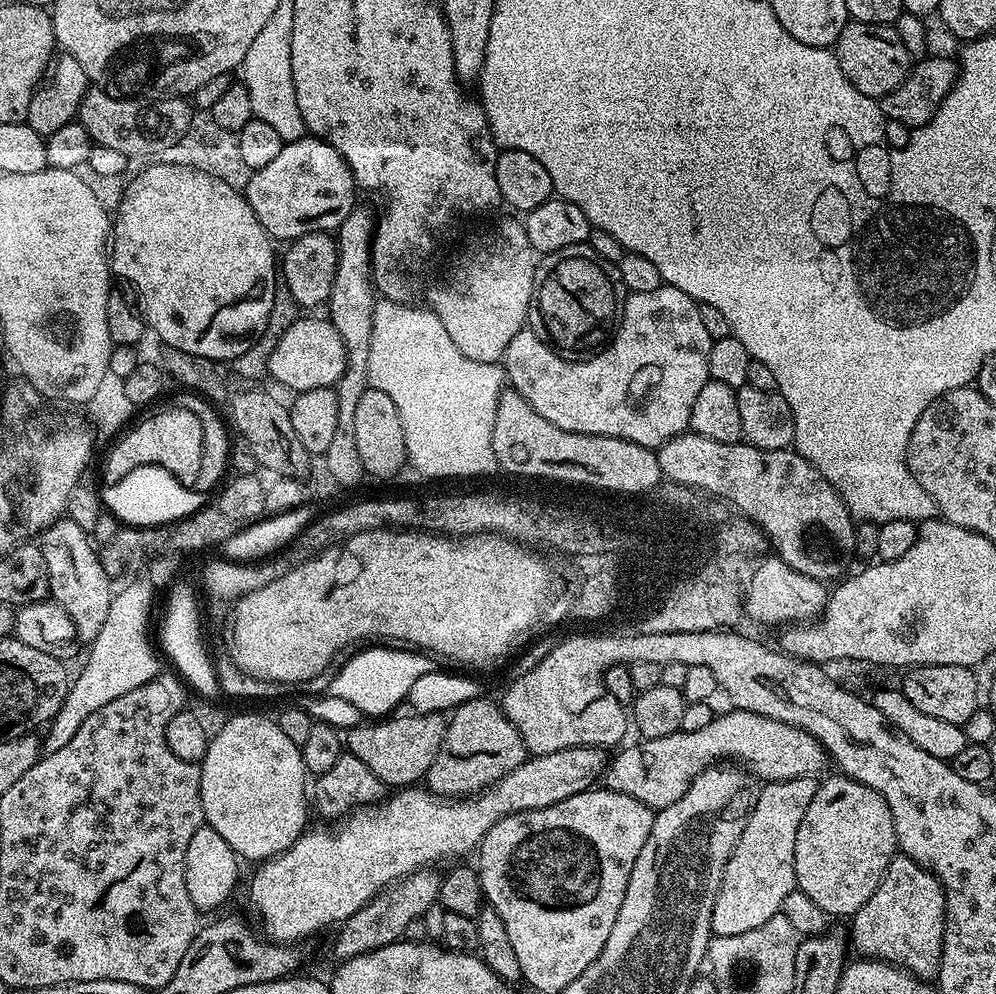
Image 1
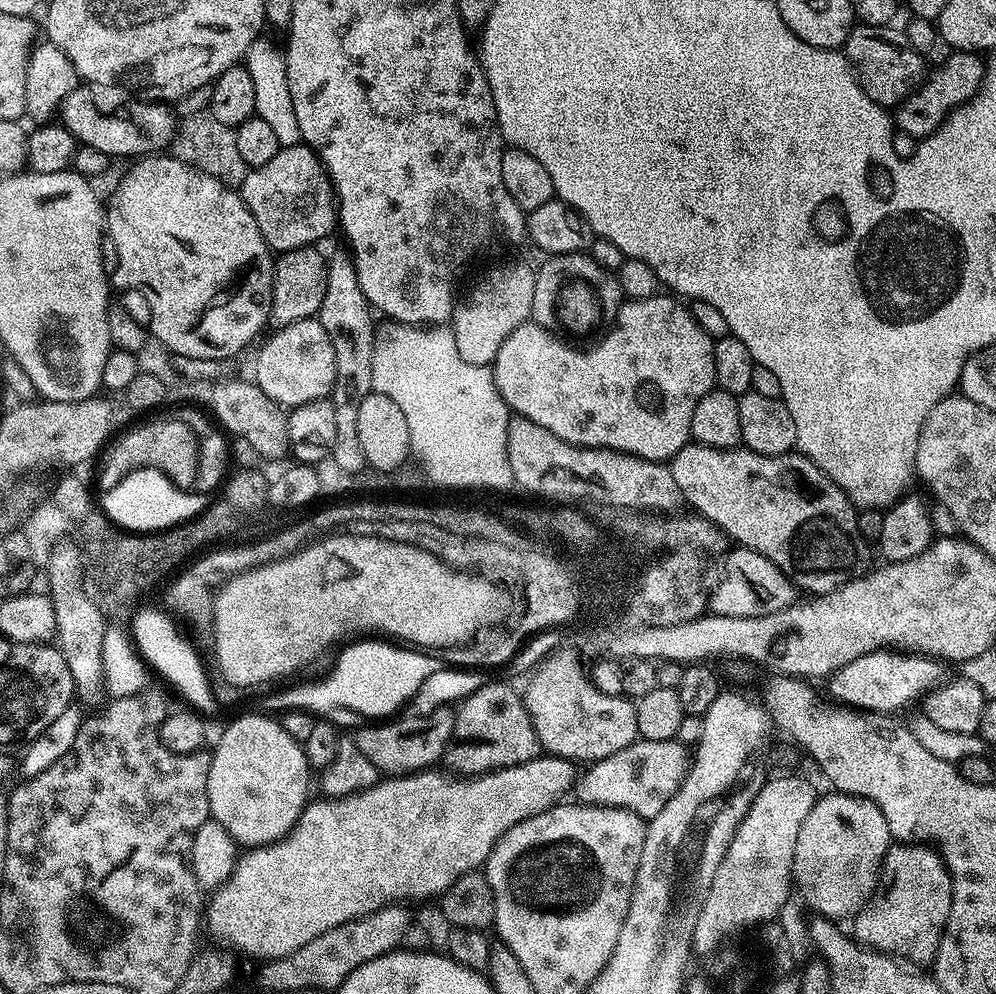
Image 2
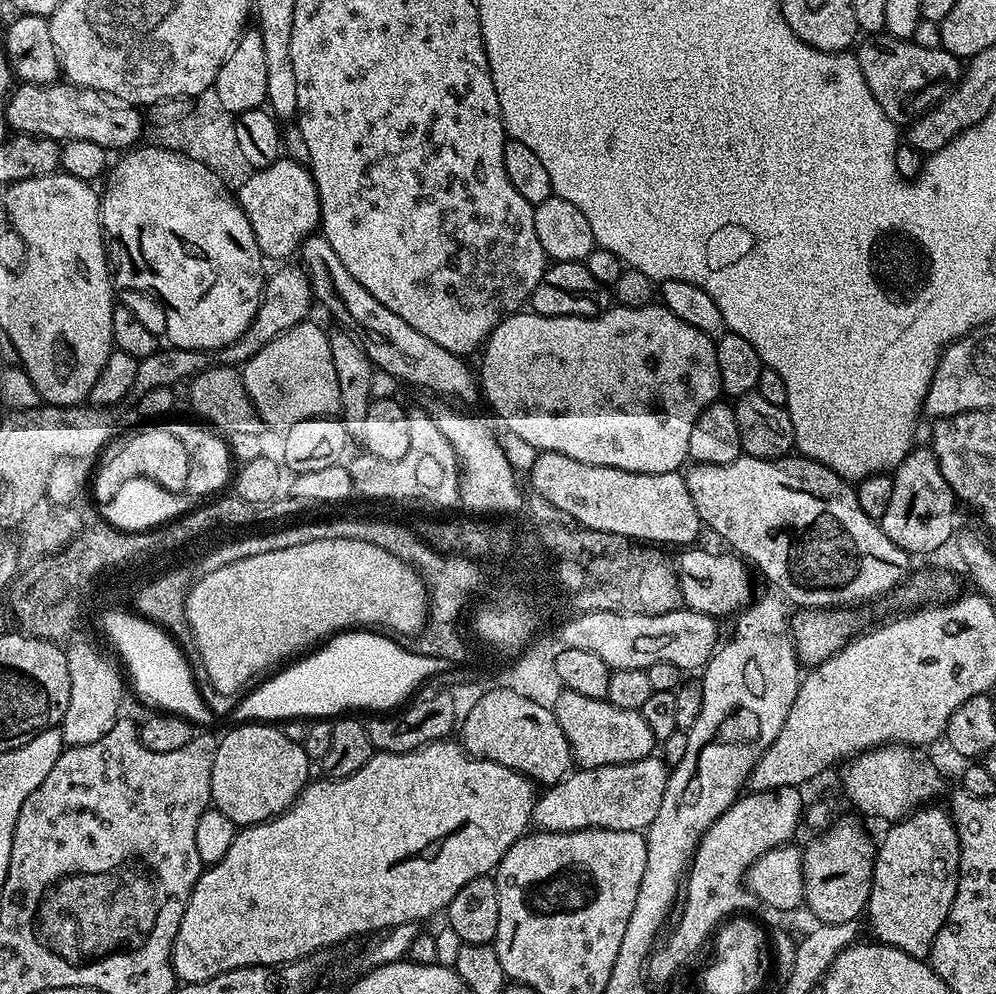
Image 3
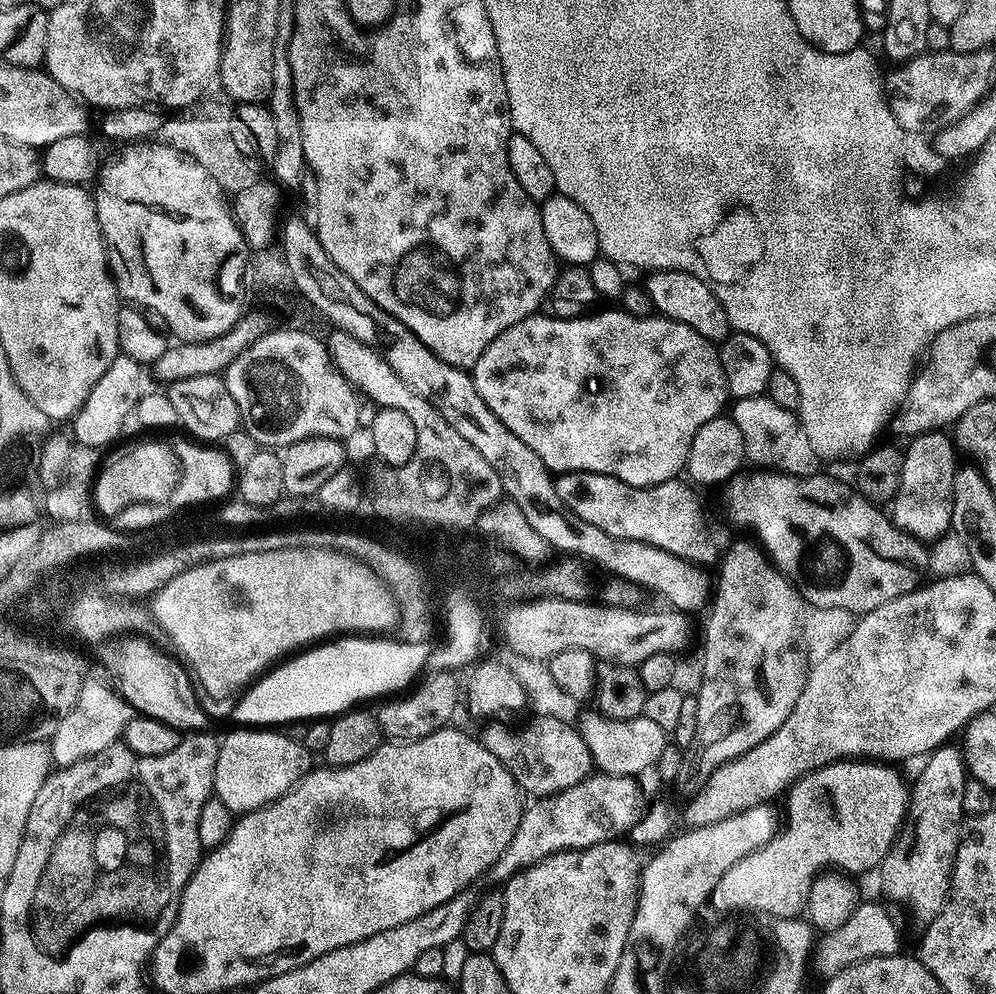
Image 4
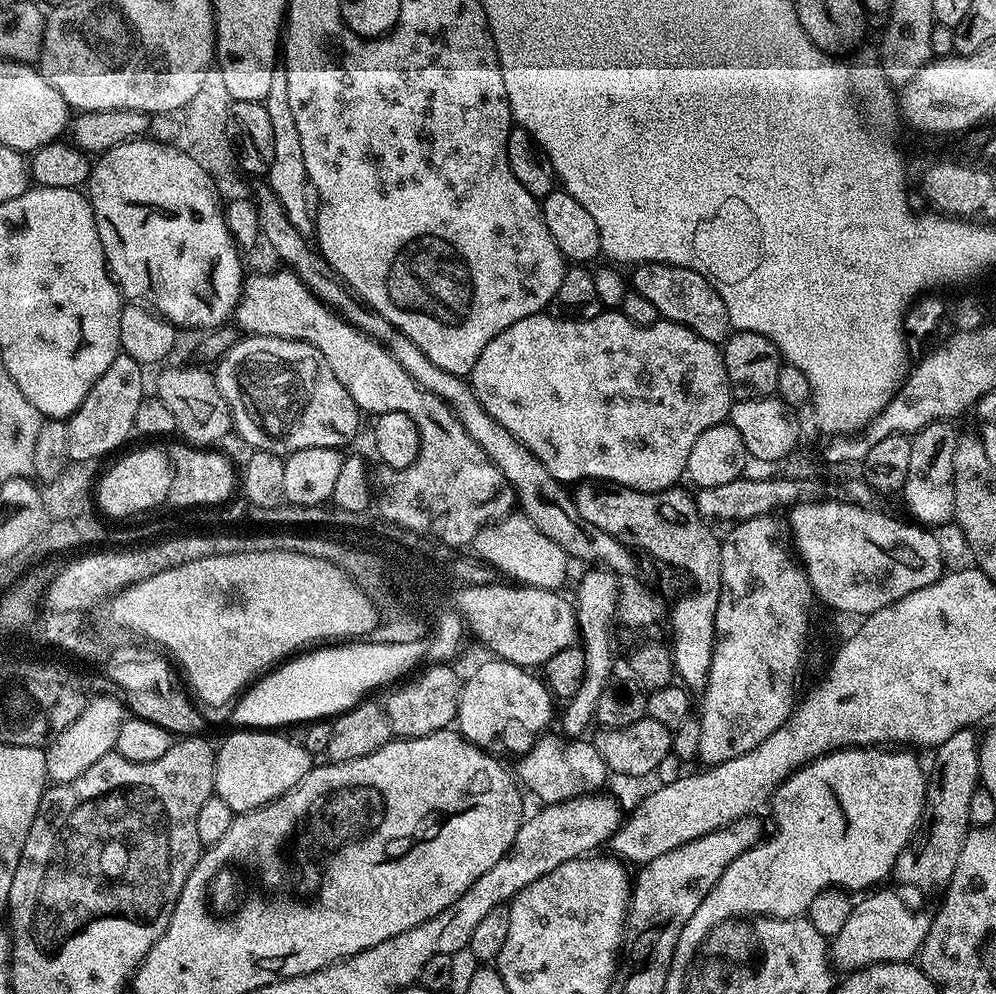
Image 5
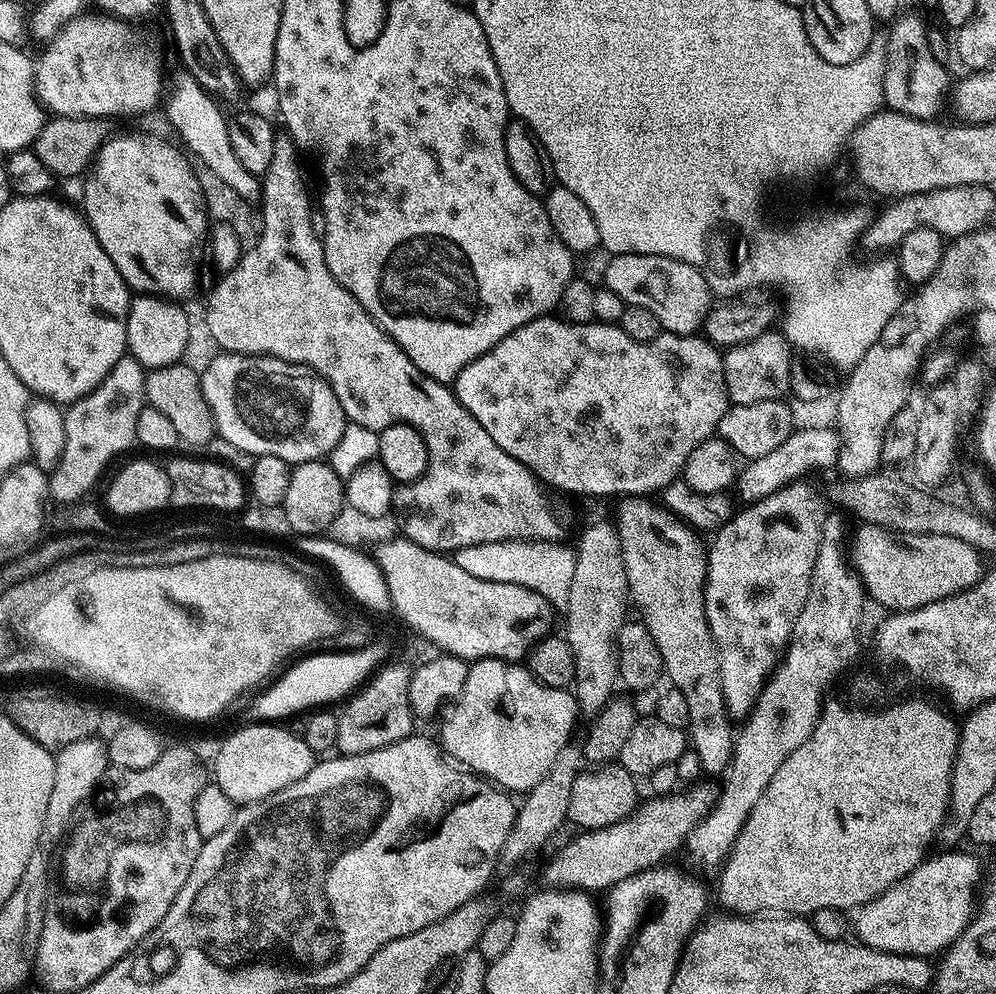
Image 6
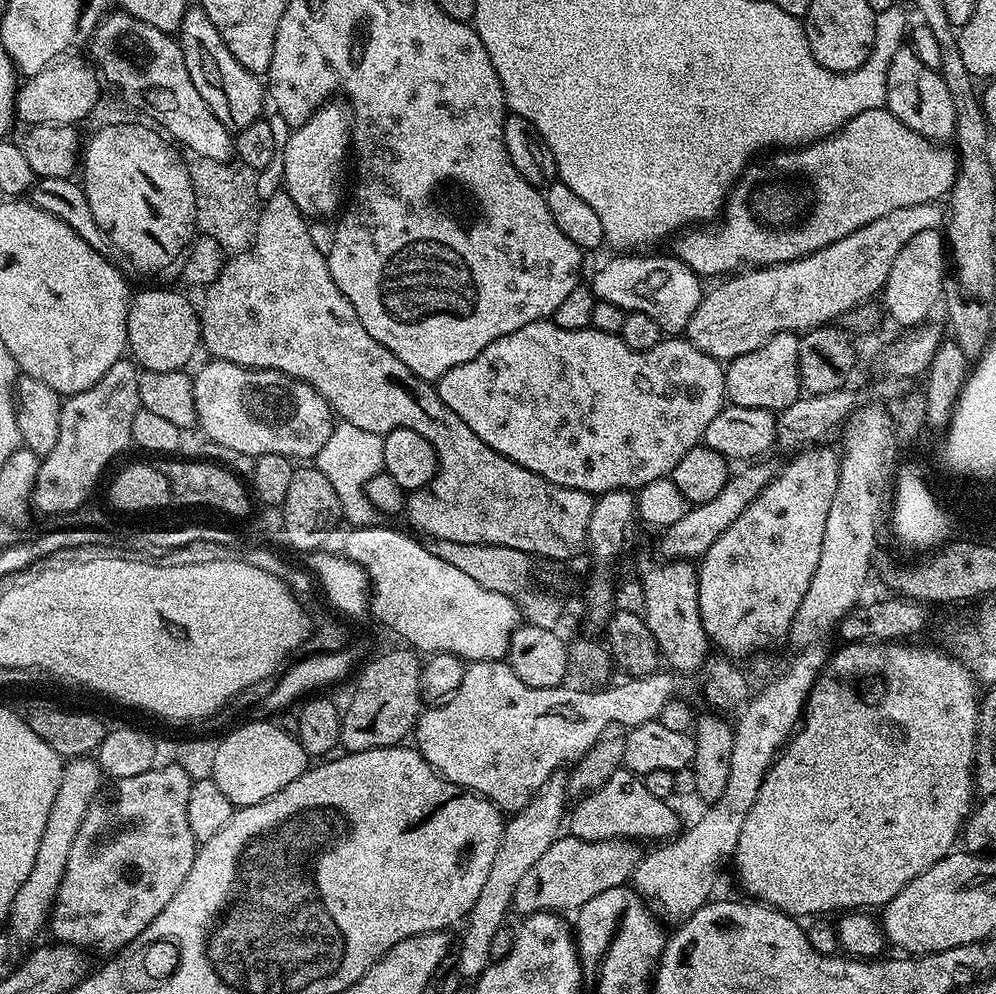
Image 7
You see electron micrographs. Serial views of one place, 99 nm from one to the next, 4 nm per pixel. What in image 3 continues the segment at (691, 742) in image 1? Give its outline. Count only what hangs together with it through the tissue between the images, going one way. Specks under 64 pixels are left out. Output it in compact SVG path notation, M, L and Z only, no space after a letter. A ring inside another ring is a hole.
M656 754L638 762L580 768L537 795L536 809L532 811L535 827L546 832L577 832L587 828L646 830L658 815L658 806L662 806L669 771L669 765Z

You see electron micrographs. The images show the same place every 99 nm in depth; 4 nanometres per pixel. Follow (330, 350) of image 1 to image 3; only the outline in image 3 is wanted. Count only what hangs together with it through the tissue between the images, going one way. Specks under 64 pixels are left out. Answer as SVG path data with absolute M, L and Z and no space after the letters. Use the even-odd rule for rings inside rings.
M303 322L271 340L258 354L242 365L242 379L246 394L256 407L256 415L269 429L286 430L296 422L319 416L336 416L341 411L338 394L338 374L334 374L334 358L330 354L329 333L316 324Z

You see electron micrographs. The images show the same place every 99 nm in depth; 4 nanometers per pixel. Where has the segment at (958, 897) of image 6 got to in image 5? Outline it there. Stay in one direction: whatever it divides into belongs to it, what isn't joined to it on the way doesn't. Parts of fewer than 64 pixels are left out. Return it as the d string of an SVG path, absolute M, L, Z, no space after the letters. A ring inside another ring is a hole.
M881 890L869 891L867 895L860 898L865 898L865 900L857 899L855 903L853 903L849 920L842 925L842 930L838 930L836 936L831 937L831 959L835 961L839 967L841 964L844 970L866 968L869 964L903 964L911 961L913 957L919 953L922 942L926 938L928 925L930 923L929 913L915 912L896 892L880 891Z

